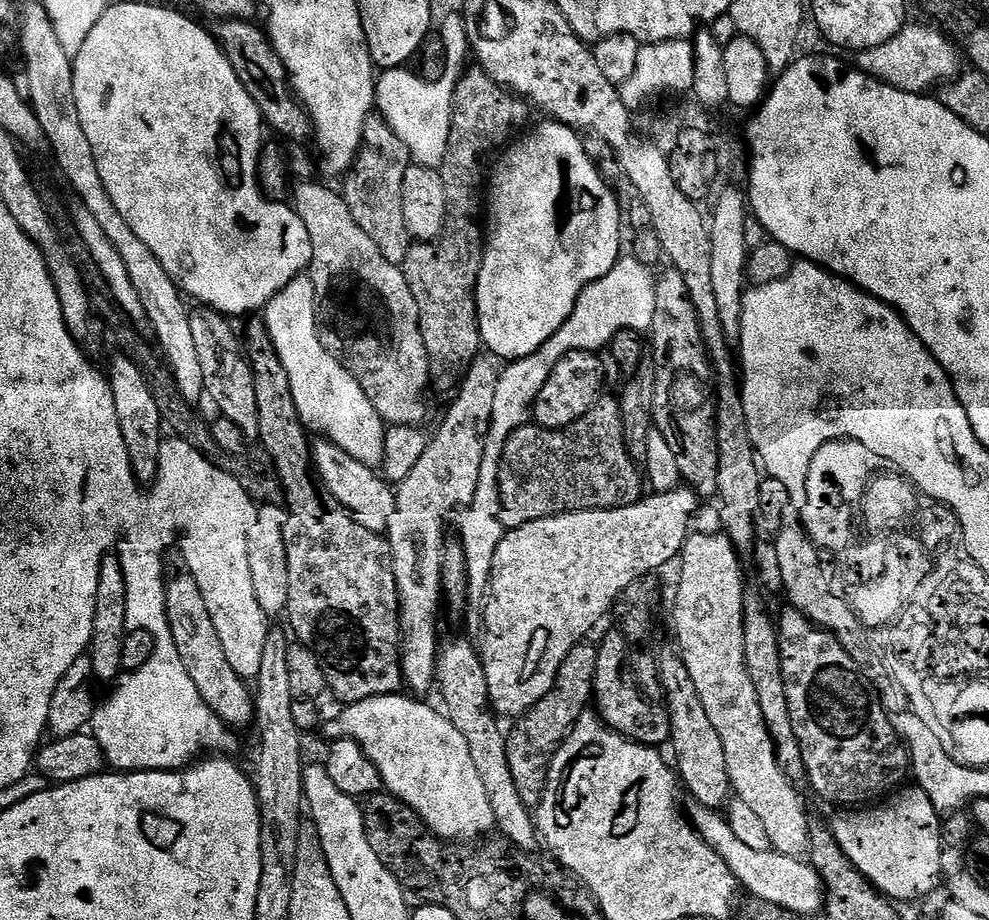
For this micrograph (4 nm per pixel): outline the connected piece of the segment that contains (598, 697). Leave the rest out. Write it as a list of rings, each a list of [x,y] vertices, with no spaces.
[[[620,632],[606,633],[604,641],[598,644],[598,670],[592,691],[595,711],[609,728],[621,732],[635,744],[667,745],[672,739],[672,723],[667,707],[663,703],[653,703],[644,696],[630,667],[628,640],[623,636],[625,633]]]

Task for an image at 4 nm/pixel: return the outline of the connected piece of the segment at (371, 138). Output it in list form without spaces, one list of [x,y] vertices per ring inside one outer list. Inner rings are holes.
[[[369,118],[364,126],[360,153],[342,180],[342,195],[346,206],[350,206],[350,214],[354,214],[354,222],[362,226],[370,242],[382,250],[382,258],[391,264],[403,265],[408,249],[414,243],[402,215],[402,178],[406,176],[409,163],[406,146],[387,122],[382,118]]]

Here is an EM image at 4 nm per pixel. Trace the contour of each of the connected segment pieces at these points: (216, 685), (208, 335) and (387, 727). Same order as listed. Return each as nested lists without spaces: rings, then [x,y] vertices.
[[[181,570],[173,580],[171,577],[167,581],[164,589],[164,605],[177,654],[181,656],[186,674],[190,674],[206,706],[210,706],[210,710],[214,710],[214,714],[229,726],[237,726],[236,724],[246,723],[248,719],[252,720],[256,715],[253,689],[251,687],[248,689],[244,685],[245,677],[236,672],[226,658],[222,639],[219,638],[218,630],[215,629],[210,612],[206,608],[202,590],[191,572]]]
[[[197,307],[189,315],[190,335],[194,338],[194,350],[198,354],[198,366],[202,368],[204,379],[204,396],[212,399],[219,415],[225,420],[234,422],[244,435],[245,441],[252,442],[260,435],[256,395],[250,365],[242,355],[242,344],[232,333],[229,317],[213,312],[211,308]]]
[[[408,694],[366,698],[362,702],[347,705],[337,720],[332,720],[329,724],[327,721],[323,725],[322,732],[328,735],[329,741],[345,738],[358,741],[380,772],[381,785],[391,795],[409,804],[420,816],[420,824],[428,827],[425,829],[431,835],[439,836],[444,842],[479,841],[491,833],[488,831],[496,828],[496,819],[494,810],[490,810],[490,798],[486,798],[486,789],[482,787],[482,778],[474,767],[470,746],[439,707],[431,708],[420,700],[423,699]]]

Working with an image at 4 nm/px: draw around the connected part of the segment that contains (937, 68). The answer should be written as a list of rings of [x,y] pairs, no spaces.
[[[905,23],[900,32],[894,38],[882,42],[882,46],[863,48],[861,52],[855,53],[855,67],[873,80],[906,93],[922,94],[935,89],[957,75],[958,48],[939,27],[930,27],[932,28],[927,28],[924,24]]]

